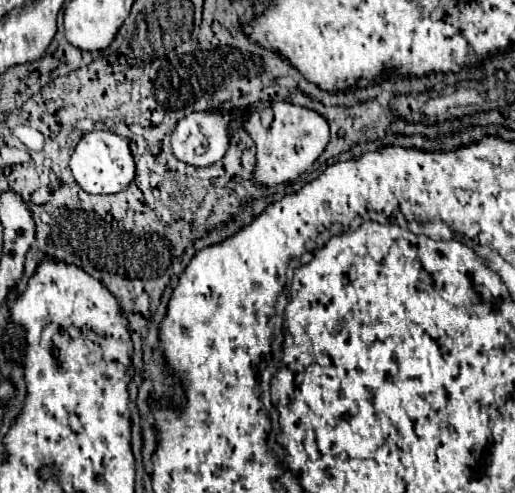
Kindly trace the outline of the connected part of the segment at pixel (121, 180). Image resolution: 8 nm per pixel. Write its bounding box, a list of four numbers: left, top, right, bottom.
[70,130,136,194]

